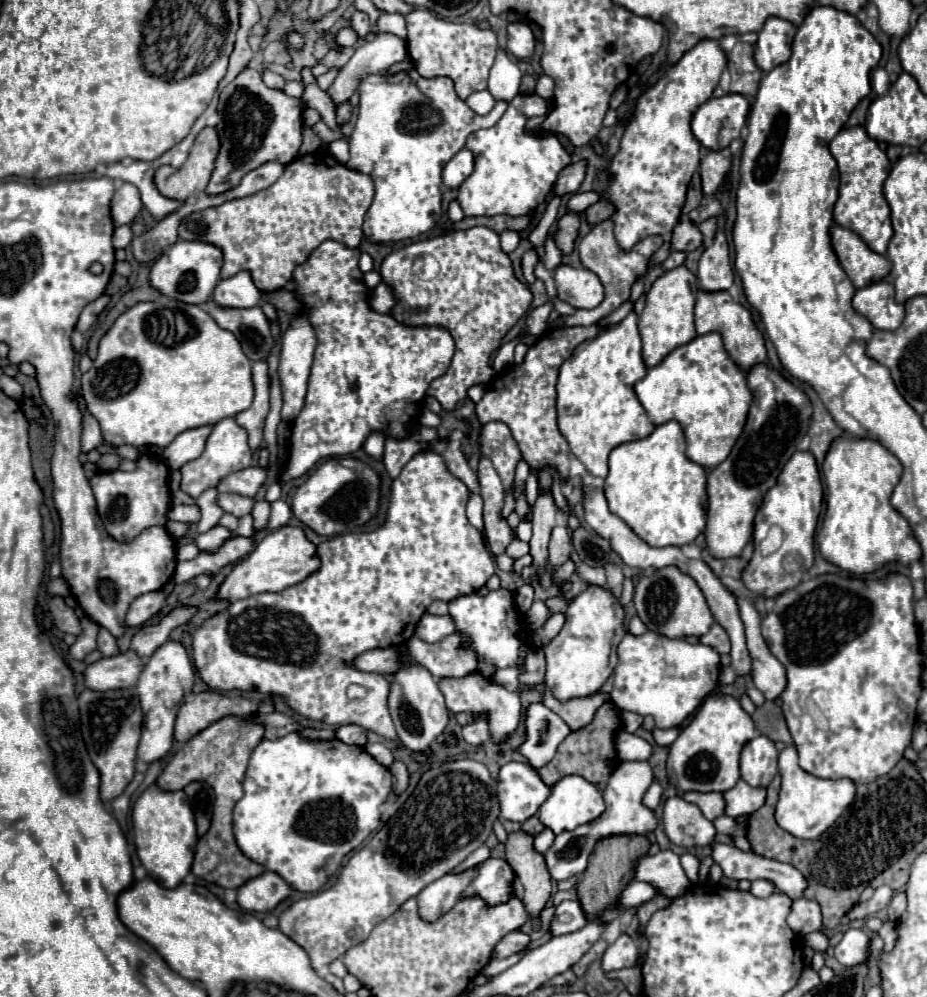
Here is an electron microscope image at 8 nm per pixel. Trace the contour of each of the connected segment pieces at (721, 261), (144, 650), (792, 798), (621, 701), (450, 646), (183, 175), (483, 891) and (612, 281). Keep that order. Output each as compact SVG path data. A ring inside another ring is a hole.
M719 221L719 231L713 243L703 251L699 259L699 289L713 293L713 291L727 291L733 285L733 271L729 265L729 247L723 231L723 221Z
M183 607L183 609L175 609L173 613L169 615L163 615L161 621L153 623L153 625L145 625L137 631L137 635L133 637L131 641L131 651L137 653L141 659L149 659L157 647L161 647L167 639L169 639L169 633L187 623L193 615L197 613L195 607Z
M787 745L779 753L779 773L783 777L783 783L775 809L777 823L781 825L781 829L801 839L817 839L821 833L825 833L855 797L855 783L851 779L837 779L837 781L819 779L801 769L795 745Z
M627 631L617 647L617 655L619 661L613 673L611 691L613 705L641 717L651 715L659 729L683 725L719 683L721 657L713 647L701 643L669 639L657 631L647 631L639 637Z
M453 633L439 643L425 643L417 637L407 641L407 649L415 661L421 661L435 677L467 677L477 669L477 659L473 653L461 653L459 643L465 637L461 633Z
M205 127L197 139L195 139L195 145L193 149L189 151L189 157L187 161L179 167L179 169L173 169L171 165L161 165L155 173L155 181L157 181L157 187L161 189L161 193L165 193L165 197L173 197L177 201L185 201L187 197L199 197L203 195L207 183L209 183L209 177L215 169L215 159L217 159L217 153L219 153L219 135L217 135L217 129L215 127Z
M489 857L475 867L475 877L473 881L465 887L465 891L459 895L459 899L469 899L469 897L479 897L485 901L487 907L495 907L501 903L507 903L513 893L513 881L515 881L515 871L505 859L495 859Z
M601 221L599 225L595 225L589 235L585 235L581 239L581 243L577 246L579 258L583 267L587 267L589 271L597 273L601 277L601 283L605 287L605 299L603 303L593 309L593 311L577 311L575 315L569 315L569 317L559 317L553 327L575 327L575 325L593 325L597 323L599 319L603 319L605 315L609 315L611 311L615 311L619 305L623 305L625 301L629 301L629 295L631 295L631 285L643 277L649 269L649 261L653 257L653 253L663 245L663 239L659 235L653 235L653 237L647 237L645 241L637 243L633 247L633 251L629 253L621 253L617 249L617 241L613 237L613 221Z

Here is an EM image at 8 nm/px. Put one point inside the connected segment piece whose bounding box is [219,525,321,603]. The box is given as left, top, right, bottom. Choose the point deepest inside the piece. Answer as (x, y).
(285, 557)

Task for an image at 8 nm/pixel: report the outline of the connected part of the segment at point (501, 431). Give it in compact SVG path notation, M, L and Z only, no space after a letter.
M491 421L479 427L479 439L477 439L479 455L491 459L493 467L497 469L503 489L505 489L505 503L501 509L501 517L507 519L513 511L525 519L531 511L527 499L515 499L515 465L521 459L521 453L517 449L517 443L513 441L513 435L509 427L501 421Z

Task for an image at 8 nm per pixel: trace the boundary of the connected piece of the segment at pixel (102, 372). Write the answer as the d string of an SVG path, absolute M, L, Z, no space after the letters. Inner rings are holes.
M159 297L157 301L149 301L149 303L137 303L133 307L129 307L115 323L113 327L105 333L105 337L99 343L99 355L93 361L93 367L83 373L81 379L81 393L85 393L85 401L89 401L89 411L97 417L99 425L101 425L101 433L105 443L109 445L133 445L133 447L167 447L179 433L187 431L187 429L195 429L195 427L203 427L203 425L215 425L217 421L225 419L225 417L235 417L237 413L249 409L251 401L253 401L253 379L251 379L251 361L247 359L247 355L241 349L239 339L227 331L221 329L213 317L209 317L207 311L201 309L201 305L189 305L189 303L181 303L169 297ZM123 333L131 333L131 341L123 339Z

